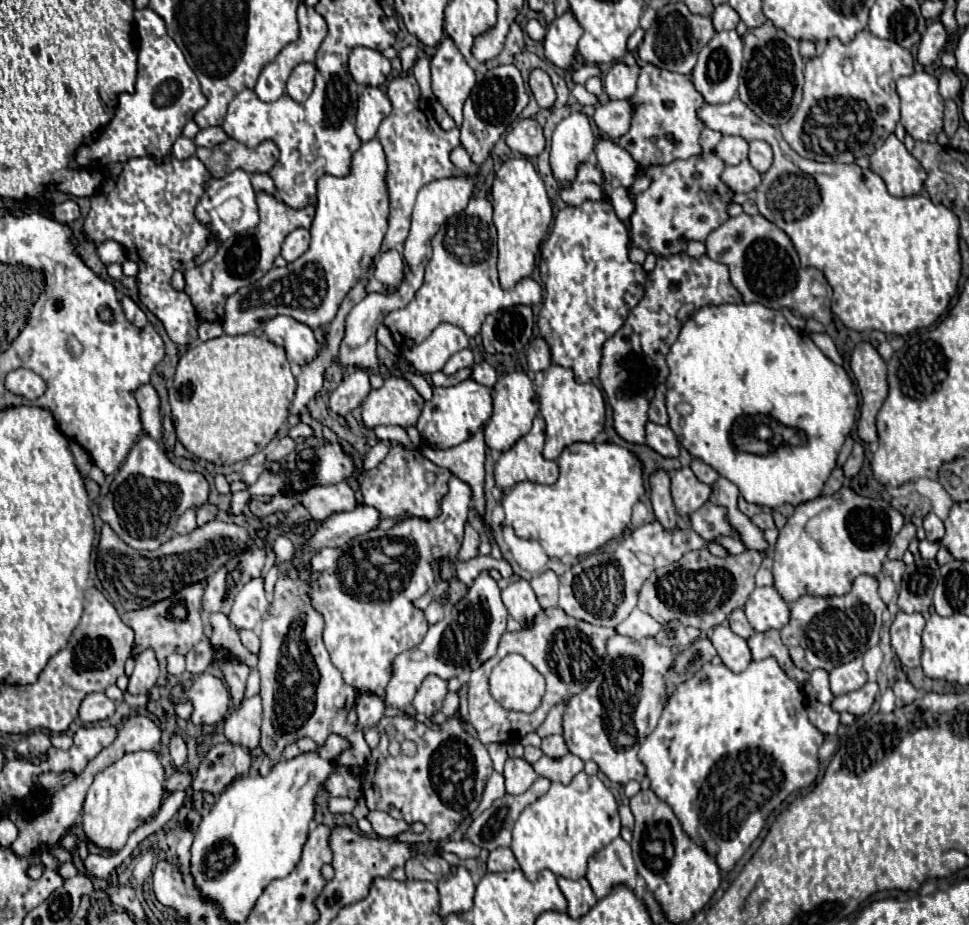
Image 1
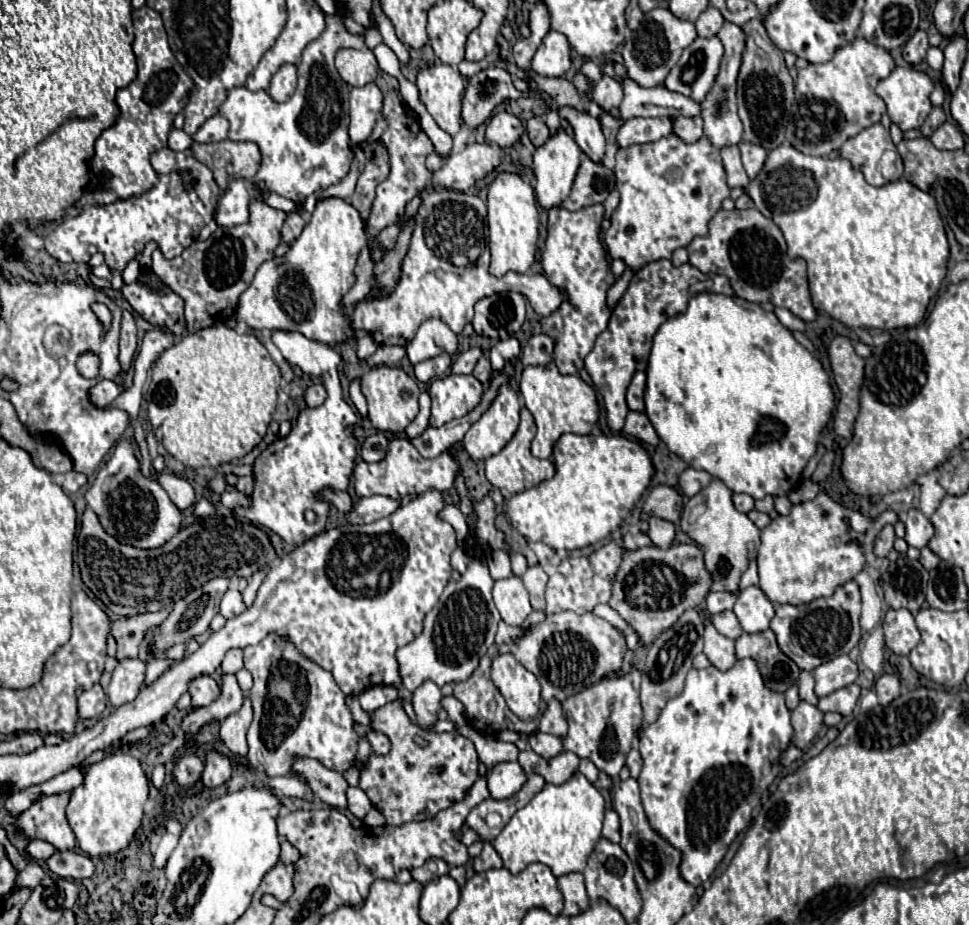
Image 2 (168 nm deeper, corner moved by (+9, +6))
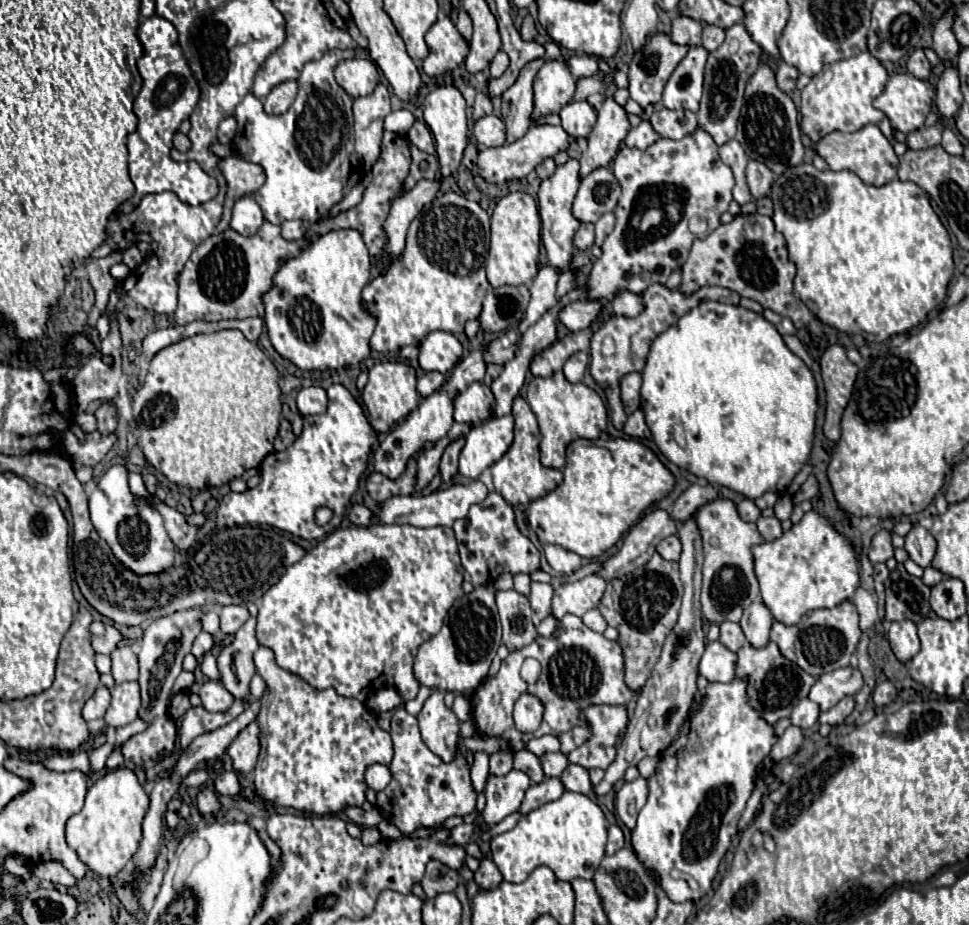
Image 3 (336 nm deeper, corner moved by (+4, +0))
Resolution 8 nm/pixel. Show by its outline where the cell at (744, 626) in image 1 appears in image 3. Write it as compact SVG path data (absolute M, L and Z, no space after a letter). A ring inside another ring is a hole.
M724 622L720 624L720 642L732 650L732 652L738 652L742 648L742 644L746 642L744 634L742 634L742 628L734 622Z

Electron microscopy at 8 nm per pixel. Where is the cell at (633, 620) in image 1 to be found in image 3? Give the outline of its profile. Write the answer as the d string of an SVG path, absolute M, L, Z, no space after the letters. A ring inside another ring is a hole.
M588 610L584 616L582 616L582 622L588 626L588 628L592 628L594 632L604 632L604 628L606 628L606 622L604 622L604 618L600 616L600 612L598 610Z

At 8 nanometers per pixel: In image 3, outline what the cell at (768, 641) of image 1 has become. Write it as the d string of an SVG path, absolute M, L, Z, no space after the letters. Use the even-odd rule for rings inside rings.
M770 642L764 648L754 648L750 644L744 644L738 650L738 664L736 664L736 678L748 680L748 702L756 712L760 712L760 718L768 724L776 724L782 718L788 718L792 714L792 708L808 696L810 686L814 684L814 678L806 674L802 668L786 660L778 646Z

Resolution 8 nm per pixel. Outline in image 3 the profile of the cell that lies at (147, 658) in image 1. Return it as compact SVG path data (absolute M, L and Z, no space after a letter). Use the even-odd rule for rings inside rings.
M124 682L112 690L112 702L106 710L104 722L112 728L122 728L136 720L140 708L138 682Z

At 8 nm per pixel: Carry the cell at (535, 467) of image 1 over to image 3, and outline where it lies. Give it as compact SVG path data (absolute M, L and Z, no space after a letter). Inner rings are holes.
M516 396L514 404L512 404L512 418L514 418L514 442L510 444L508 452L490 470L492 470L492 482L494 482L496 492L500 492L504 496L504 500L512 506L518 506L518 504L526 506L532 500L542 498L548 492L552 492L562 482L562 472L540 464L538 444L540 444L542 436L540 436L540 430L536 424L536 416L522 396Z

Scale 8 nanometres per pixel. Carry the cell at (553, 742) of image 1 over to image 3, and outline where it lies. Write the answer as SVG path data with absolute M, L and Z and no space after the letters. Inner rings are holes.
M562 752L544 754L540 760L542 760L542 768L544 768L546 778L558 778L564 772L564 768L568 766L568 758Z

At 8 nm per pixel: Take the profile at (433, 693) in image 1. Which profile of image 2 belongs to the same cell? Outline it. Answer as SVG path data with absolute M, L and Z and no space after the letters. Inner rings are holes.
M423 682L419 690L413 692L411 702L417 714L419 726L431 726L437 720L437 712L441 708L439 700L441 700L441 690L439 686L435 686L435 682Z

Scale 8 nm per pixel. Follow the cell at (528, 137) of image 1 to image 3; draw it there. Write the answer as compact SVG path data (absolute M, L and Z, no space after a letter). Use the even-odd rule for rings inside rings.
M494 114L478 118L474 122L472 132L474 132L478 144L482 144L482 146L502 146L504 138L506 138L504 122Z

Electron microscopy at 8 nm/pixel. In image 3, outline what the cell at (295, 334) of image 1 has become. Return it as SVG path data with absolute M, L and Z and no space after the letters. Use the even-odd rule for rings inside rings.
M332 384L328 388L328 410L318 416L306 416L304 418L304 430L302 434L294 440L290 448L284 452L272 452L270 456L264 458L262 462L262 482L256 488L248 488L244 492L228 492L218 508L216 508L216 524L218 526L244 526L244 524L268 524L274 528L280 528L284 532L290 532L292 536L304 538L304 540L320 540L334 532L346 512L346 504L350 502L352 494L358 490L360 476L368 468L368 456L370 450L376 442L376 434L364 416L364 410L360 404L354 400L354 396L342 386L342 384ZM340 468L346 468L346 478L344 482L338 482L332 478L332 472L338 472ZM320 506L328 506L334 510L334 518L326 526L316 526L314 522L314 512Z

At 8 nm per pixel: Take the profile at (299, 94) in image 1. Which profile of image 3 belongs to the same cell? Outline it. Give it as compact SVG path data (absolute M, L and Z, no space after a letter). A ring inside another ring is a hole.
M288 80L288 82L278 84L266 96L264 112L268 112L268 114L284 114L292 106L292 100L296 98L296 92L298 92L296 80Z

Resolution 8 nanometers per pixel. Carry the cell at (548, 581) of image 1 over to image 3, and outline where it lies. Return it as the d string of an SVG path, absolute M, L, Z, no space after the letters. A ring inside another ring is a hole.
M532 582L532 592L530 592L528 600L530 600L530 606L534 610L534 624L542 622L550 614L552 594L554 594L554 588L550 584Z

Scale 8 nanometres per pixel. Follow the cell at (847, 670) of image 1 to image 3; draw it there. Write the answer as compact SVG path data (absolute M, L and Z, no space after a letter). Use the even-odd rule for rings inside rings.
M840 668L822 674L810 688L808 698L820 706L820 712L838 704L844 696L854 696L862 688L862 674L858 668Z

